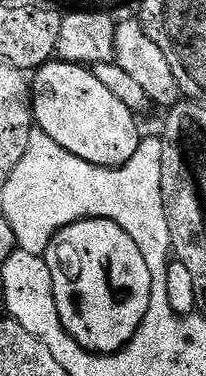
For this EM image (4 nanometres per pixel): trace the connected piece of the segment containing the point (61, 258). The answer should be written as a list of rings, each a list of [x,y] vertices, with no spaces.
[[[81,220],[60,229],[46,248],[44,257],[51,271],[56,310],[67,334],[84,350],[97,352],[100,356],[113,356],[125,348],[136,330],[140,330],[140,322],[144,322],[152,298],[152,274],[148,274],[148,266],[136,242],[132,242],[116,222]]]

